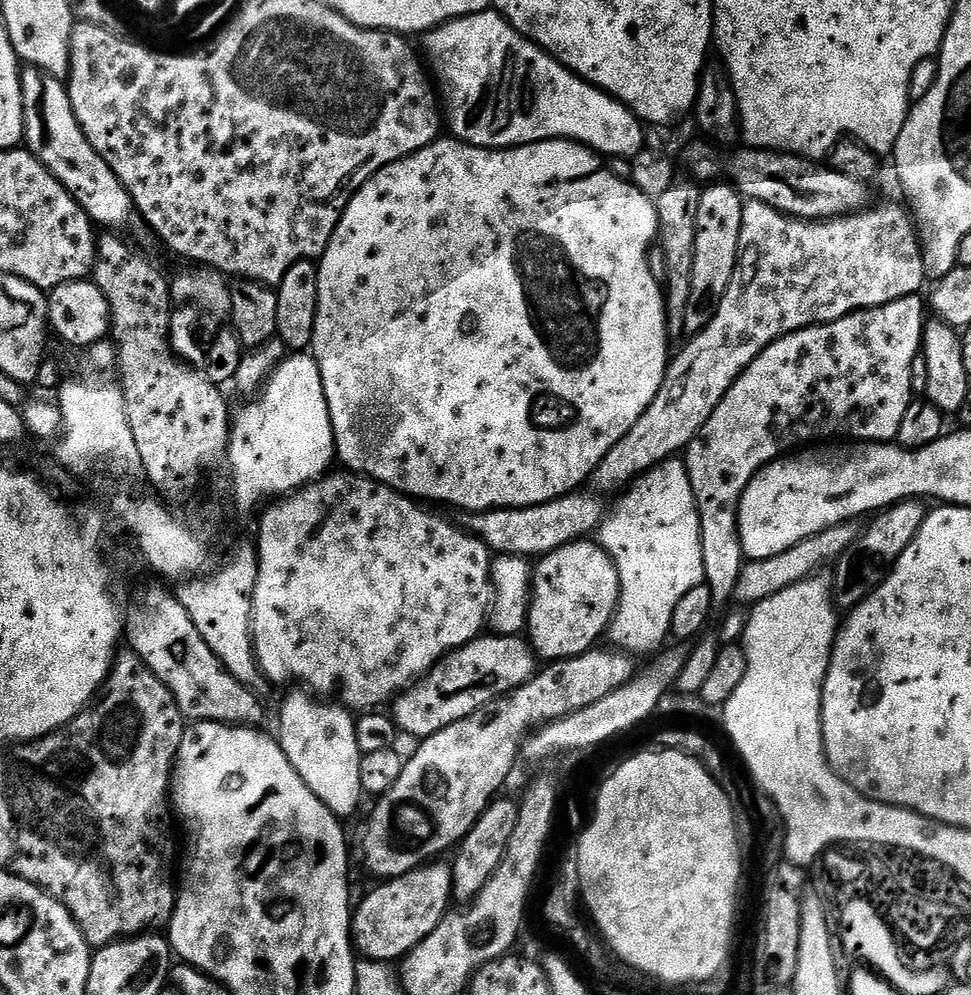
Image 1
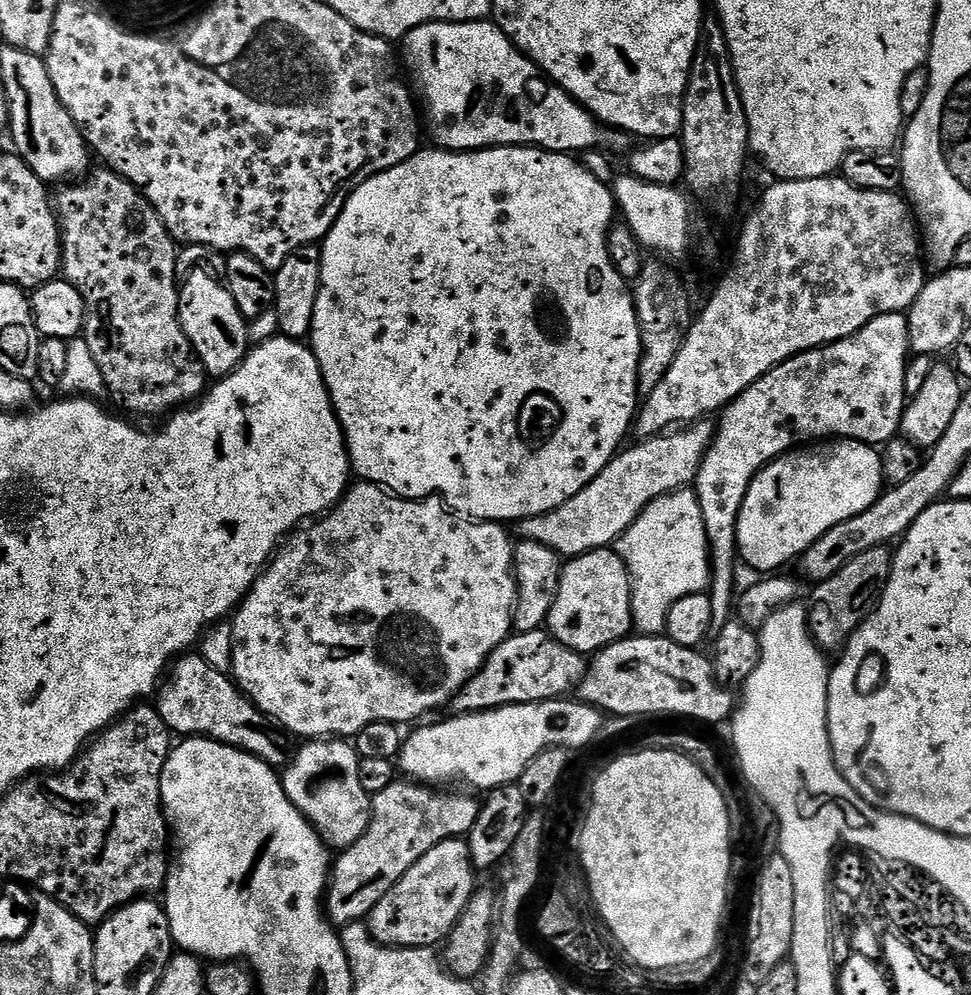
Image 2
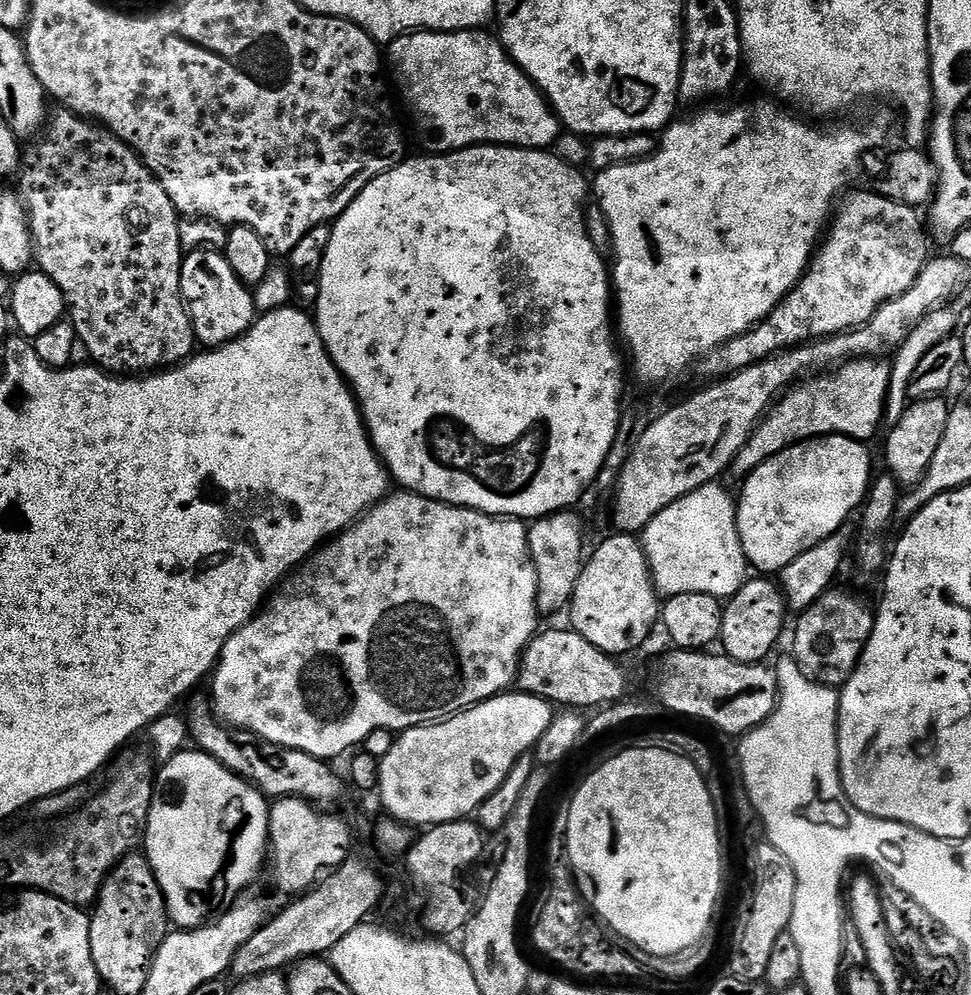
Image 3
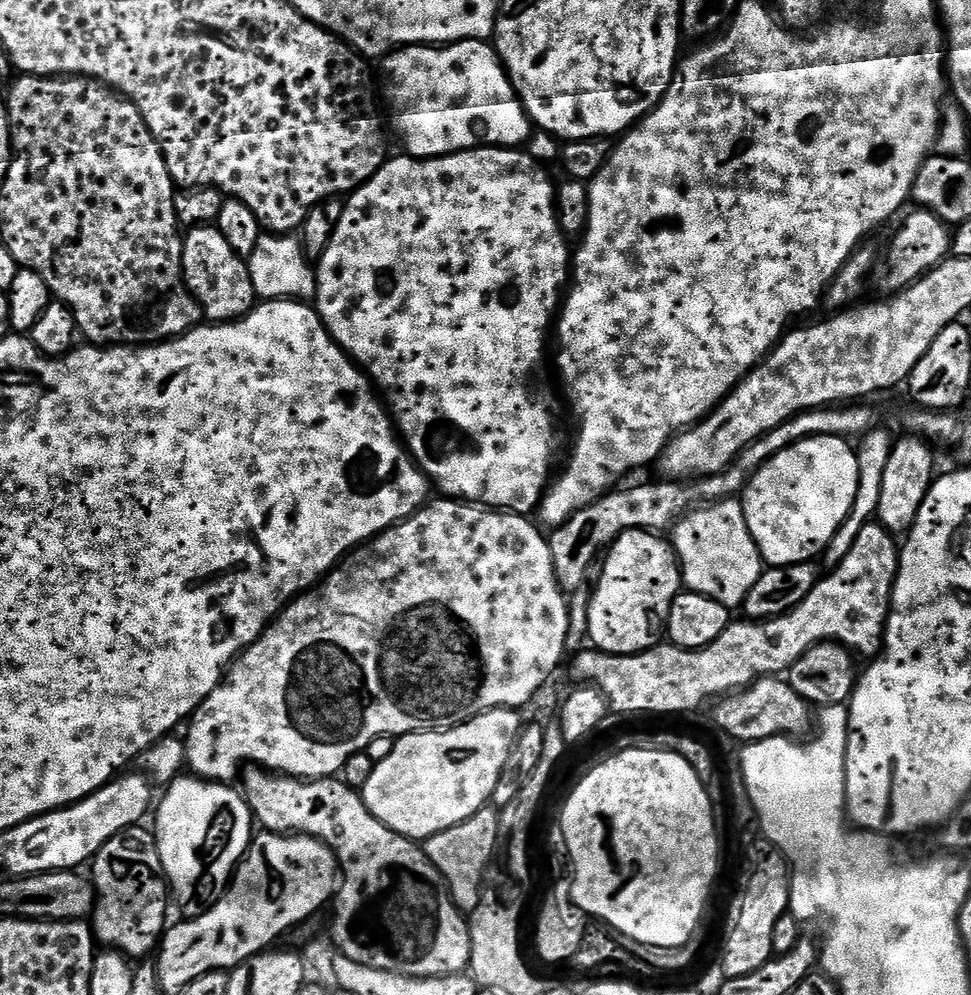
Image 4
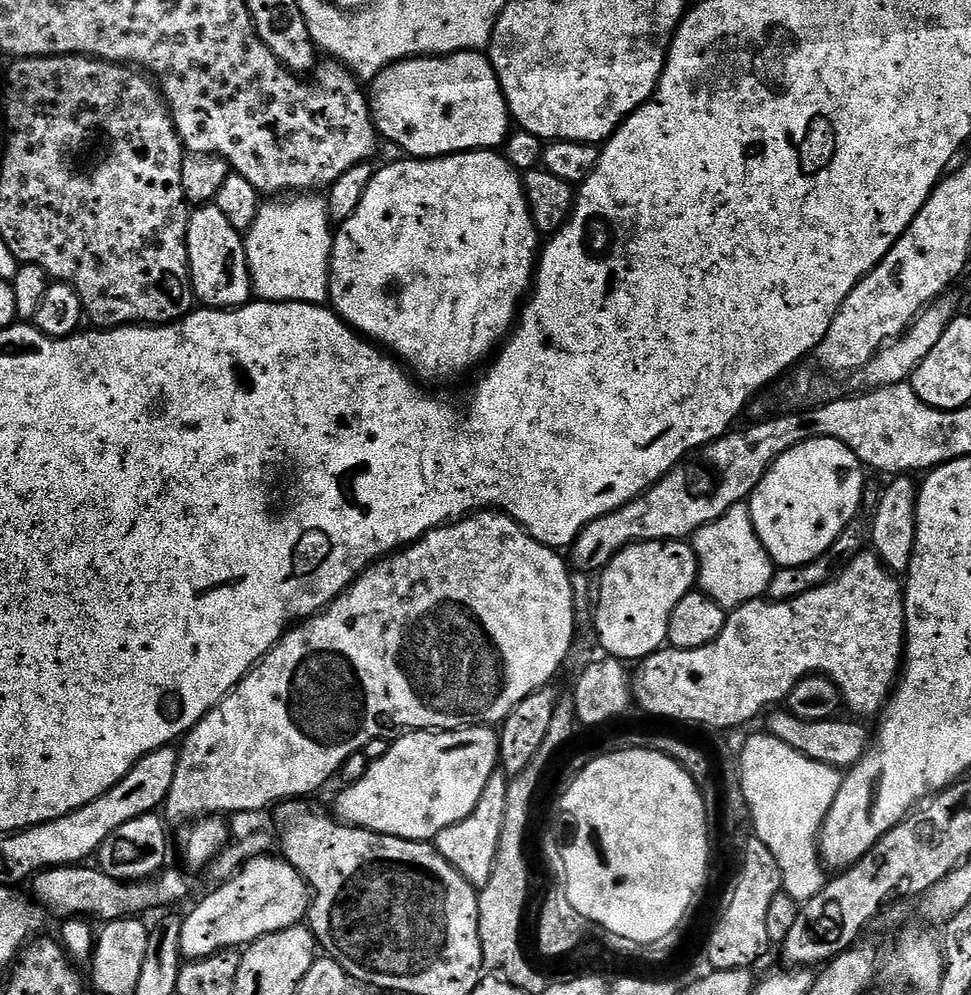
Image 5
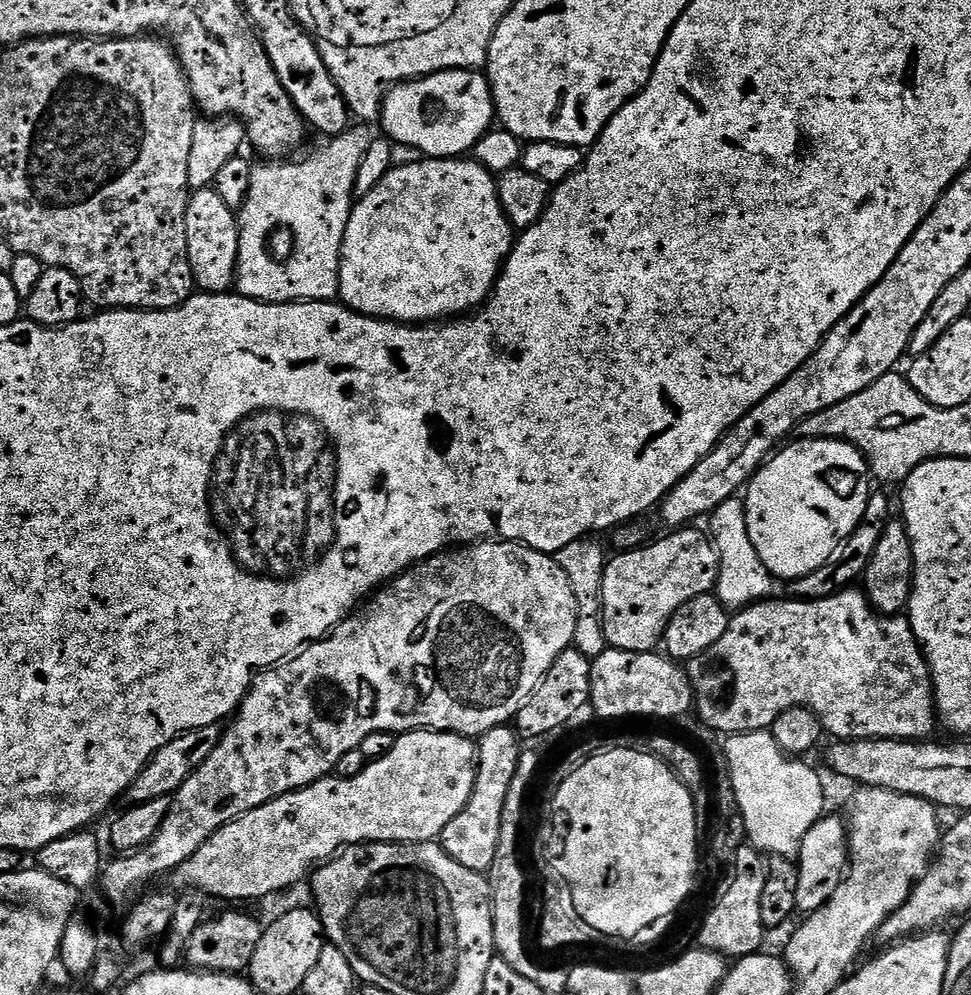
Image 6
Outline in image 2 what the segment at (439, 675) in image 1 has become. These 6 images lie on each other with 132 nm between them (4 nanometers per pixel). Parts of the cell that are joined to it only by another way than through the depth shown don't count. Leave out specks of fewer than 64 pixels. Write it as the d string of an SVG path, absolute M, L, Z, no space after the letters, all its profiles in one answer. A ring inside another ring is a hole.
M547 630L512 634L489 654L488 661L452 697L451 711L471 714L506 704L533 704L539 700L564 698L570 688L579 685L585 667L586 660L581 653L562 646Z

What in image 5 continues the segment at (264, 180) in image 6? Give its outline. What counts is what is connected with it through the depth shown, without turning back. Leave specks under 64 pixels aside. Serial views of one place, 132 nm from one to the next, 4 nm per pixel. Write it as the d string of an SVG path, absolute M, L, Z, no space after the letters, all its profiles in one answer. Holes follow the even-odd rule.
M300 194L288 198L285 204L280 202L261 203L258 218L254 226L246 233L244 249L248 255L248 269L252 275L255 295L264 302L291 302L293 304L329 303L328 274L332 270L332 241L334 223L328 217L328 204L320 194Z

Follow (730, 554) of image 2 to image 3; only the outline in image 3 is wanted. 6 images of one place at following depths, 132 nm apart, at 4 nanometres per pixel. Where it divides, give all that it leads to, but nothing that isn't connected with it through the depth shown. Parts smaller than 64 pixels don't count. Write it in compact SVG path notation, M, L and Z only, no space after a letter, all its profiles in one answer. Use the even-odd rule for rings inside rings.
M865 358L850 360L838 368L831 369L827 374L816 374L793 384L773 403L772 407L765 412L763 420L756 425L746 446L742 446L742 450L736 456L730 469L731 475L747 478L759 464L766 462L771 456L777 456L782 450L801 444L803 440L815 440L818 436L848 436L851 440L868 442L868 439L884 424L884 407L891 373L892 366L887 359Z

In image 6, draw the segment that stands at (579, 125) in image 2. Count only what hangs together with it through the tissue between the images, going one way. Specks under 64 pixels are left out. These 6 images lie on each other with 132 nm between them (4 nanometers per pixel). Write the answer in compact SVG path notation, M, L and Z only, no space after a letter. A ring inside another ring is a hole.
M455 68L445 72L435 72L429 76L419 76L416 80L405 80L395 86L384 97L384 107L380 110L379 127L384 127L383 135L393 145L405 144L420 152L424 158L460 158L471 153L494 124L492 87L483 71L471 68Z

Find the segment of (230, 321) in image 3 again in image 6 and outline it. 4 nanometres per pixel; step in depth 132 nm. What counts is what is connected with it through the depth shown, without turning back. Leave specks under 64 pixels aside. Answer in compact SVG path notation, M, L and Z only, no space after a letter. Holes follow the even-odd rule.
M212 188L193 191L186 210L186 246L195 287L204 294L228 294L238 280L240 226L237 213Z

